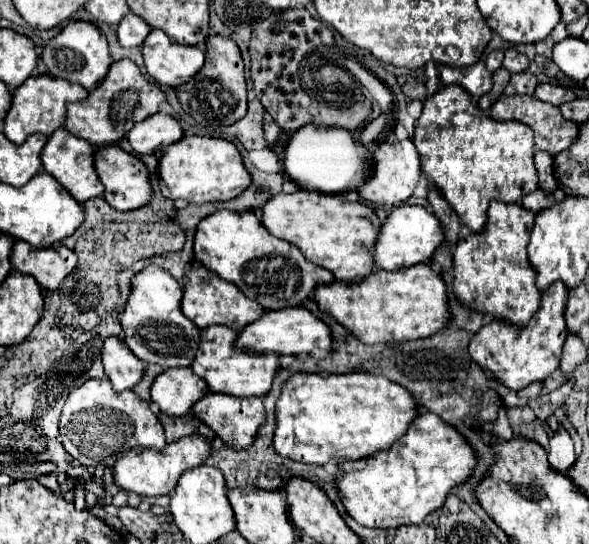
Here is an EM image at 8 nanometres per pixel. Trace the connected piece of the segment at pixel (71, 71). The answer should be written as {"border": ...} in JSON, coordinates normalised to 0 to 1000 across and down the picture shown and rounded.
{"border":[[[115,39],[105,61],[78,79],[71,112],[92,142],[126,149],[149,167],[160,167],[160,160],[173,153],[173,145],[180,142],[180,131],[194,116],[183,94],[183,75],[177,61],[160,42],[149,42],[149,39]]]}

